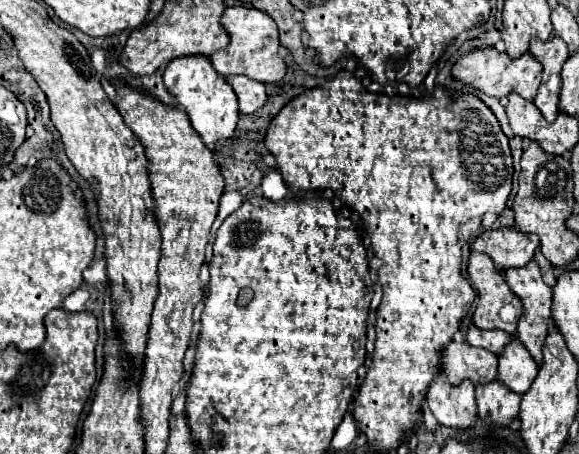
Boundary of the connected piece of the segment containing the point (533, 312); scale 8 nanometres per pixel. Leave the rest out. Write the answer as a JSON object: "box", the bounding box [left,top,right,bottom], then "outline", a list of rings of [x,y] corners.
{"box":[504,261,552,363],"outline":[[[536,261],[526,263],[524,267],[510,267],[504,271],[504,279],[508,283],[508,287],[522,299],[524,311],[522,317],[518,319],[518,333],[516,337],[524,343],[524,347],[530,351],[530,355],[534,357],[536,363],[542,363],[542,345],[544,339],[548,335],[548,325],[552,323],[552,289],[542,281],[542,273]]]}

